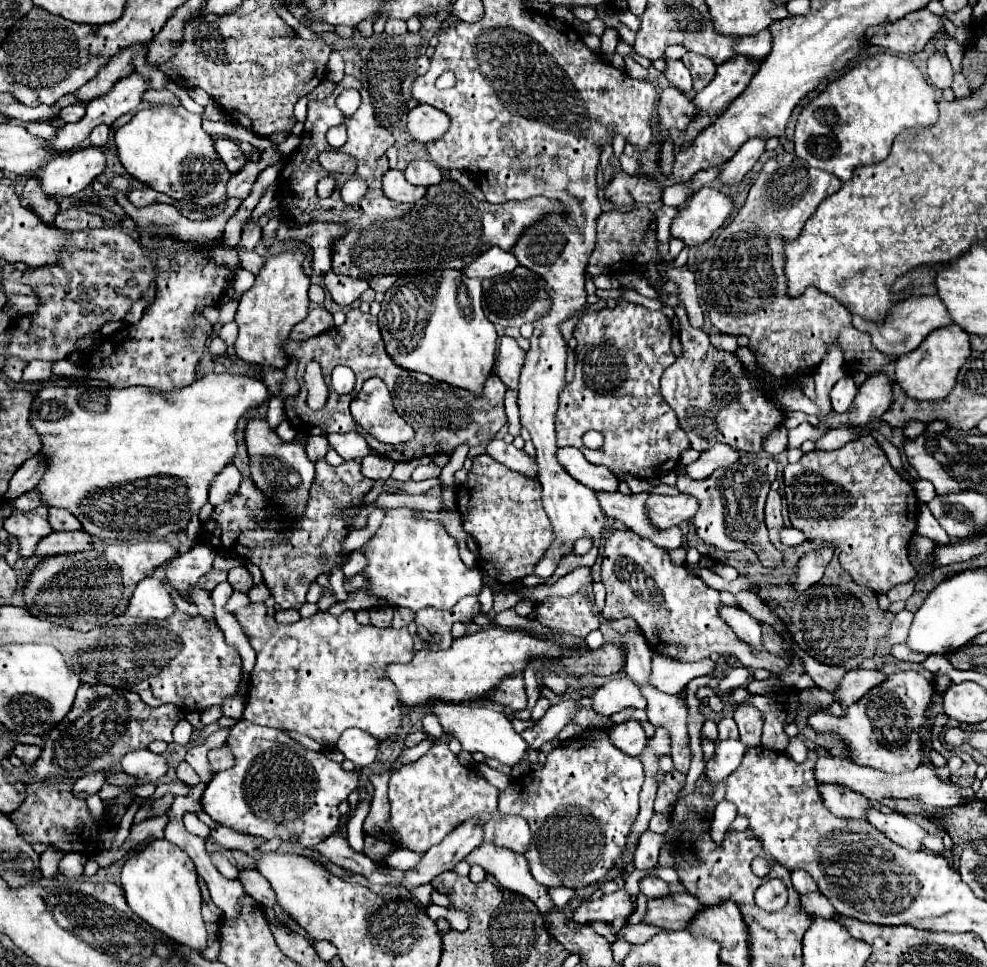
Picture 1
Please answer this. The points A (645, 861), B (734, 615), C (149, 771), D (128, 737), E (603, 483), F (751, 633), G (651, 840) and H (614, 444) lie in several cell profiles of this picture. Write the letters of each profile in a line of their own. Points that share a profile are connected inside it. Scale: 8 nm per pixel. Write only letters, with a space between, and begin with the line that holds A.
A G
B F
C
D
E
H

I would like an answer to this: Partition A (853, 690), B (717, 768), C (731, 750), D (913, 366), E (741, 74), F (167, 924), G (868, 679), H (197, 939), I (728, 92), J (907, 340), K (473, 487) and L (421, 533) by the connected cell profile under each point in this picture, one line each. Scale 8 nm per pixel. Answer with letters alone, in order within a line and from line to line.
A G
B C
D
E I
F H
J
K
L

